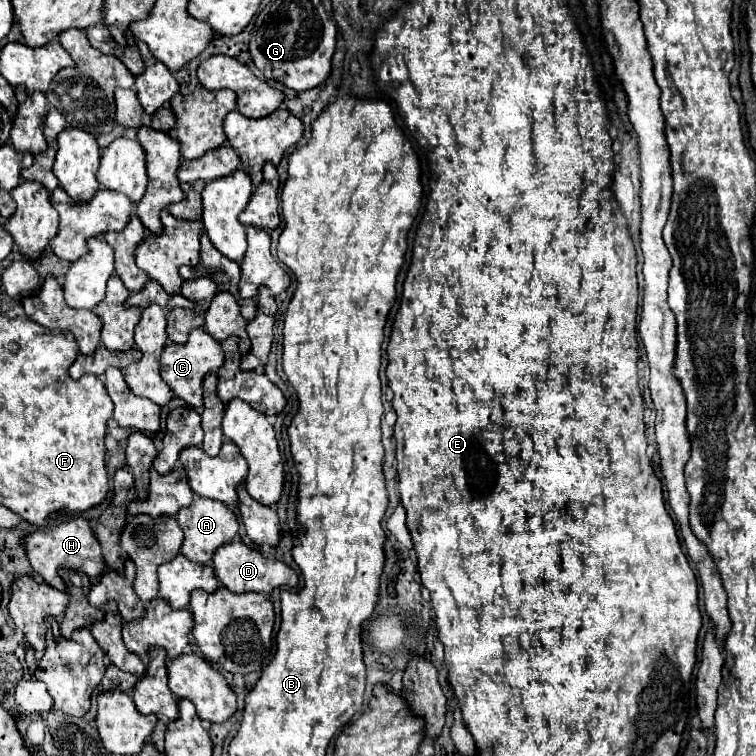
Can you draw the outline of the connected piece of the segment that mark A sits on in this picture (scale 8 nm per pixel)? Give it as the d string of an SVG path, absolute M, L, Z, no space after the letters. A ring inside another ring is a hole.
M207 498L193 500L189 506L185 506L185 510L179 510L175 518L177 518L177 522L185 534L181 554L193 562L199 562L199 564L207 564L213 558L213 552L221 544L227 544L235 538L237 528L239 528L237 516L225 504L221 504L217 500L207 500Z

